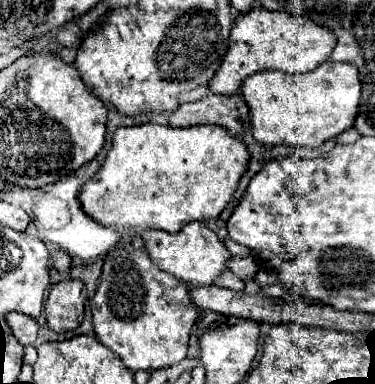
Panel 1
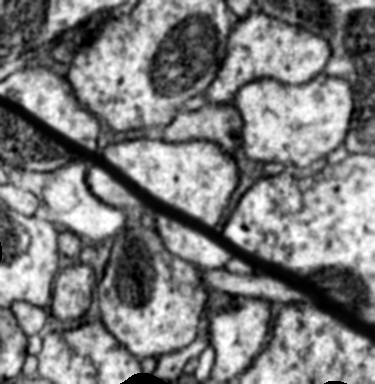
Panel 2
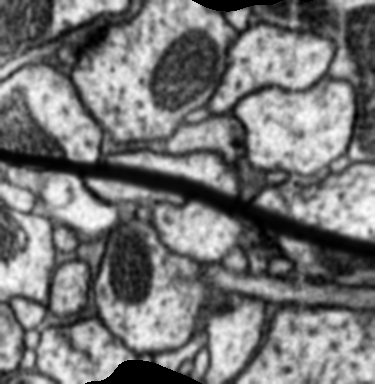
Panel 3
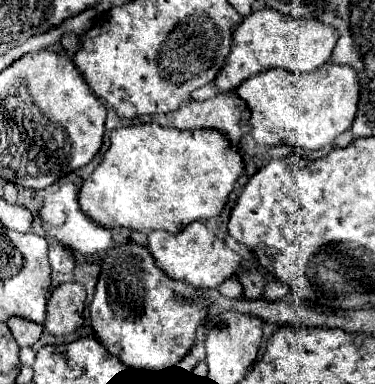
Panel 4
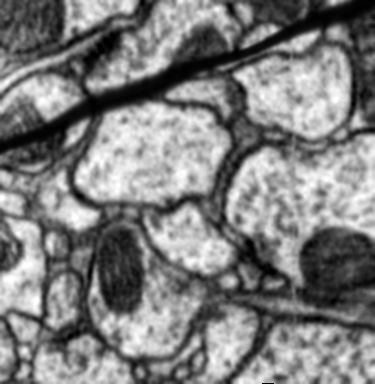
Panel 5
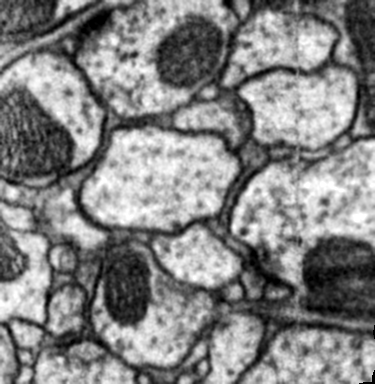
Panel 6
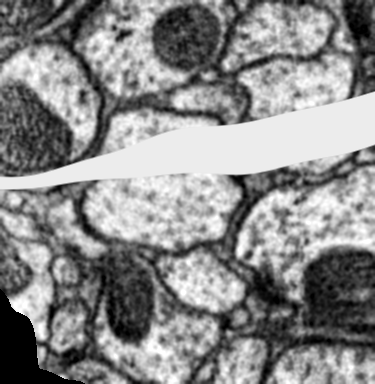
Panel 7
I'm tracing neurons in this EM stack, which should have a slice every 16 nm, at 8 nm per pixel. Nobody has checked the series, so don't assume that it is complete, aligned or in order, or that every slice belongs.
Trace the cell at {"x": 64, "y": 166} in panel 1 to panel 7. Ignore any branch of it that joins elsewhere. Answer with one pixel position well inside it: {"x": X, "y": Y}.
{"x": 40, "y": 118}

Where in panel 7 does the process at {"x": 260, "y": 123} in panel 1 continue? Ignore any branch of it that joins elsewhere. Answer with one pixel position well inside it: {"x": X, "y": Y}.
{"x": 303, "y": 92}

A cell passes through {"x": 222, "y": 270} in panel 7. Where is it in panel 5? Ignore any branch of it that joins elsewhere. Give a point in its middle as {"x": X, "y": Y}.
{"x": 190, "y": 241}

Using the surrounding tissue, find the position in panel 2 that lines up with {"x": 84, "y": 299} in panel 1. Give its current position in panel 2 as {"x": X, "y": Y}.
{"x": 92, "y": 283}

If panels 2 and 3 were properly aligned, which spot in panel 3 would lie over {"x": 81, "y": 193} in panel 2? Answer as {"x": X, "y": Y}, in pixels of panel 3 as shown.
{"x": 77, "y": 189}

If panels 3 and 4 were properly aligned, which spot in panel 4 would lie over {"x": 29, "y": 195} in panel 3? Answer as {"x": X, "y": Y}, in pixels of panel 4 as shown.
{"x": 25, "y": 214}

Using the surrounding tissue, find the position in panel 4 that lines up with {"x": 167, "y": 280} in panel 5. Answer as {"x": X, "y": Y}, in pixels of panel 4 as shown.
{"x": 172, "y": 295}

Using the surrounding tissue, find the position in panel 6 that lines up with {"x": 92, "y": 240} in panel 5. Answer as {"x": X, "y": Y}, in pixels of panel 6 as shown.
{"x": 99, "y": 259}

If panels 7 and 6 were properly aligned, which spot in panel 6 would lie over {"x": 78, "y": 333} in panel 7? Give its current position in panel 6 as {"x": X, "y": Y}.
{"x": 75, "y": 316}

